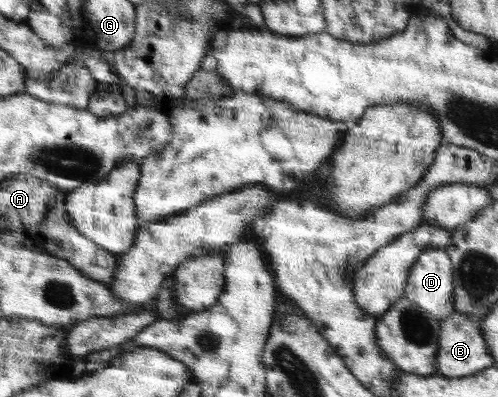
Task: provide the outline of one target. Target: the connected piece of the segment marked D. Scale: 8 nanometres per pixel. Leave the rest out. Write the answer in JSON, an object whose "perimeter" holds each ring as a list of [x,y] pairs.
{"perimeter":[[[443,248],[423,251],[414,260],[411,267],[406,287],[404,288],[404,298],[418,304],[428,315],[438,319],[447,318],[447,316],[456,313],[452,274],[452,262]]]}

